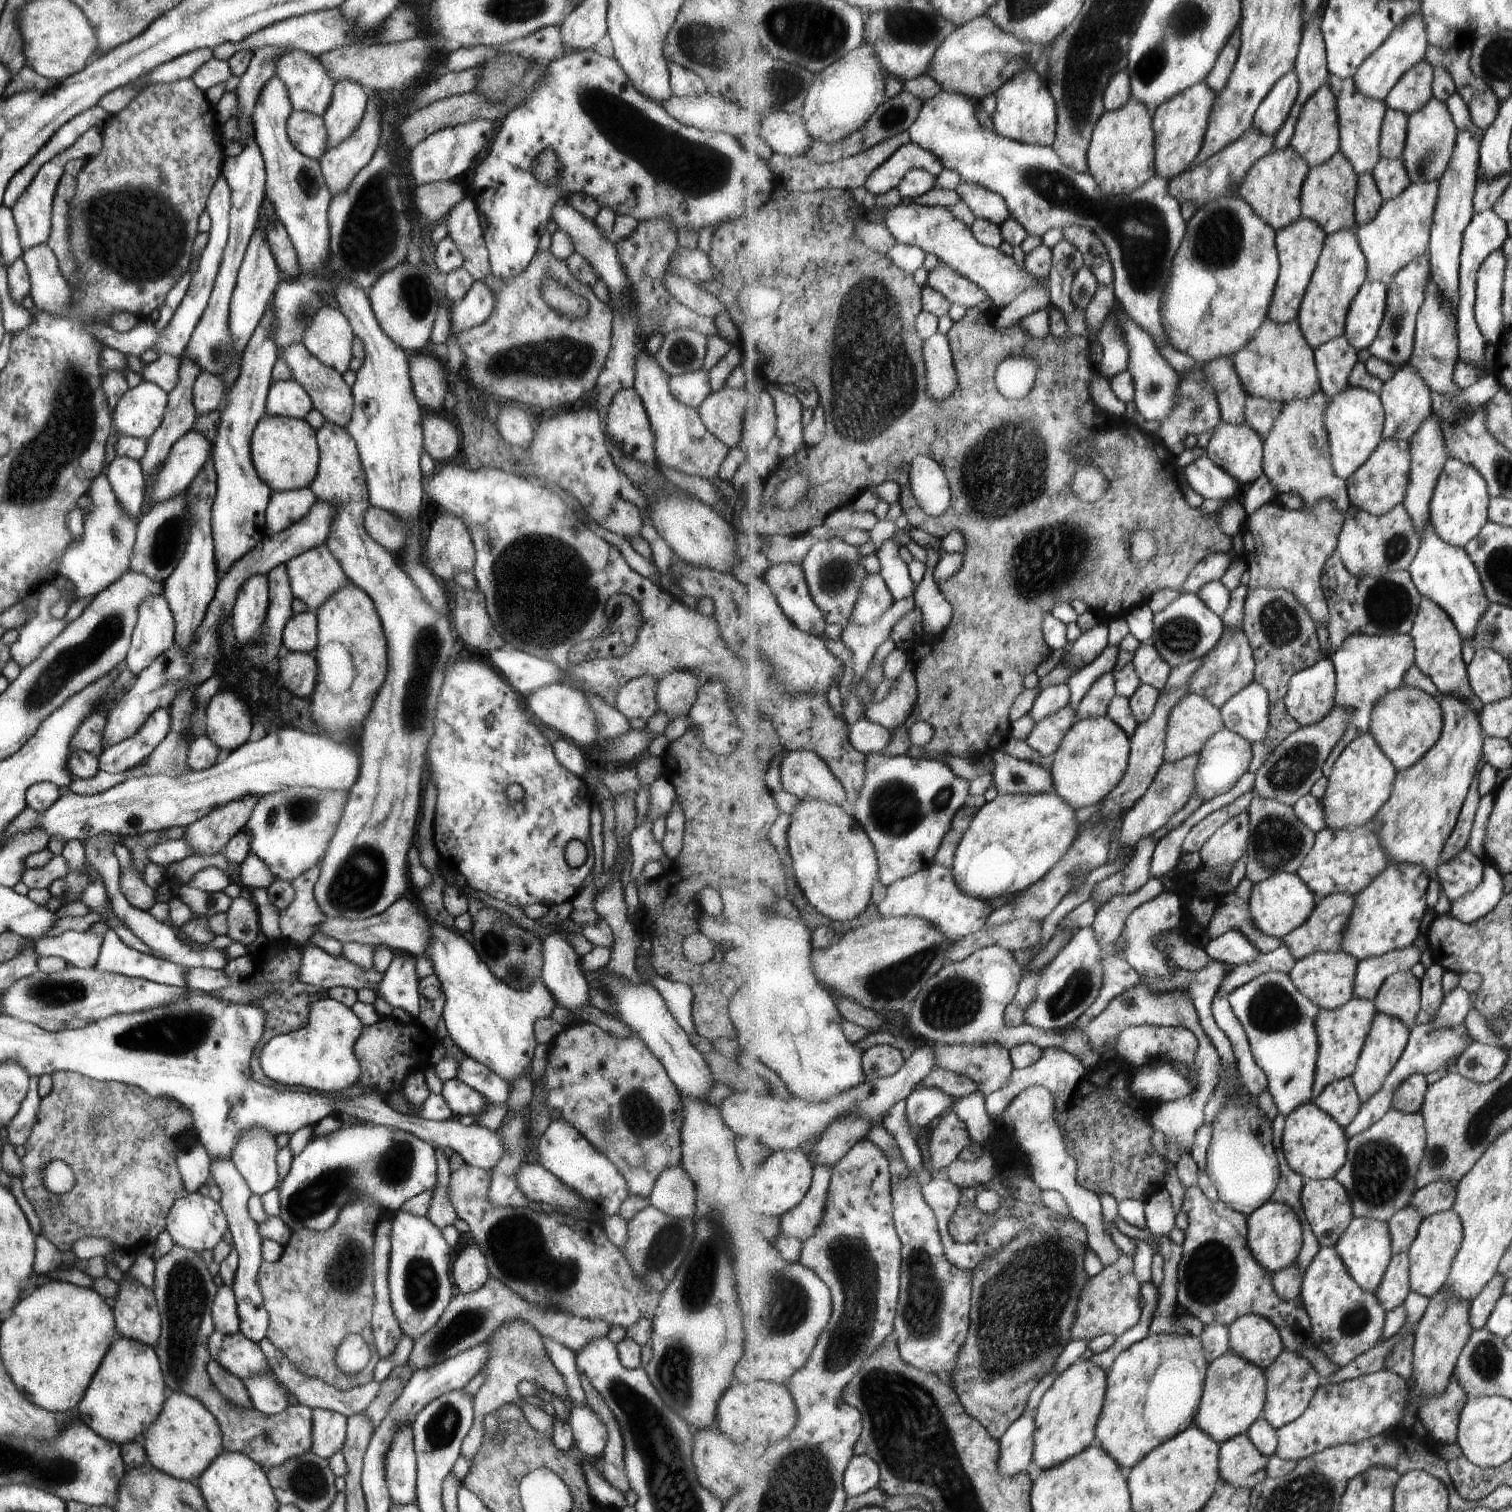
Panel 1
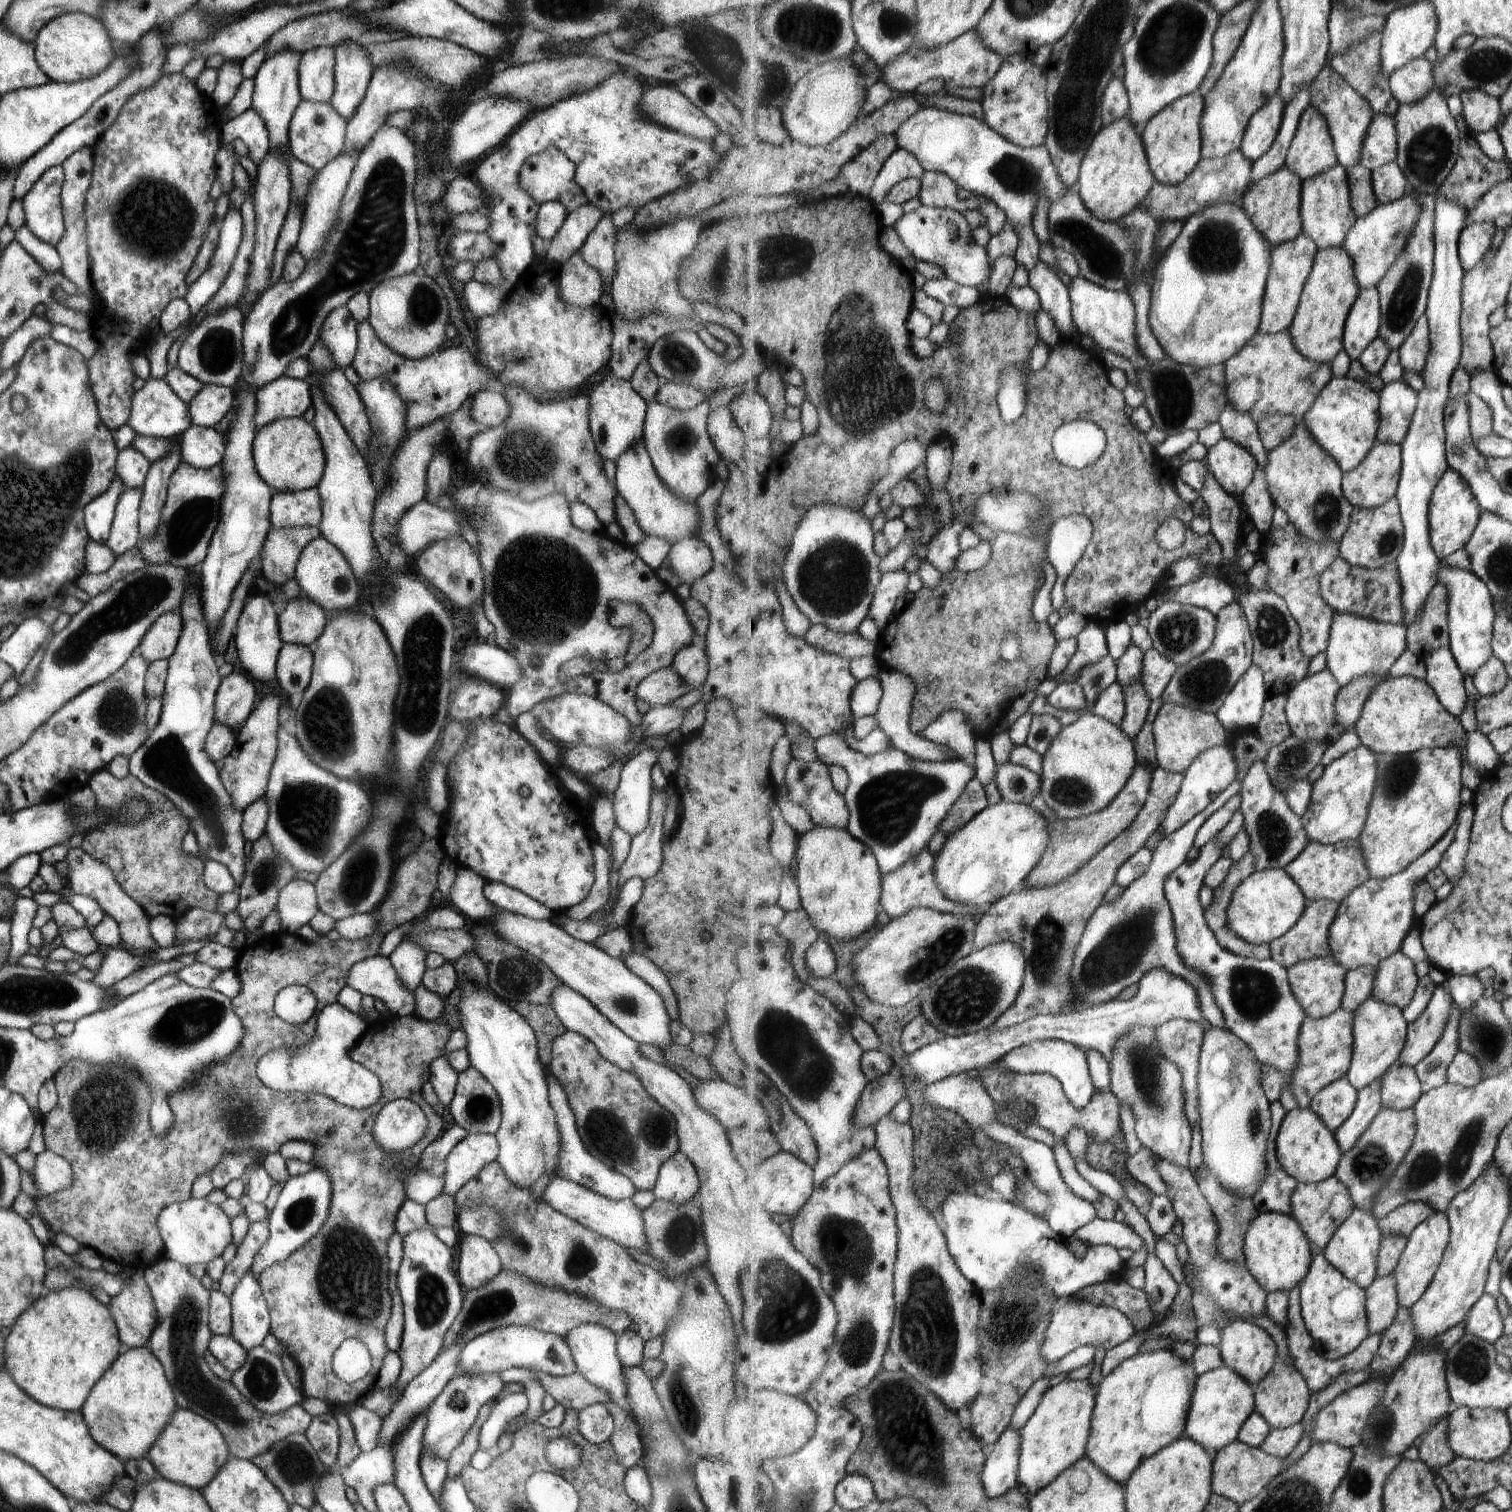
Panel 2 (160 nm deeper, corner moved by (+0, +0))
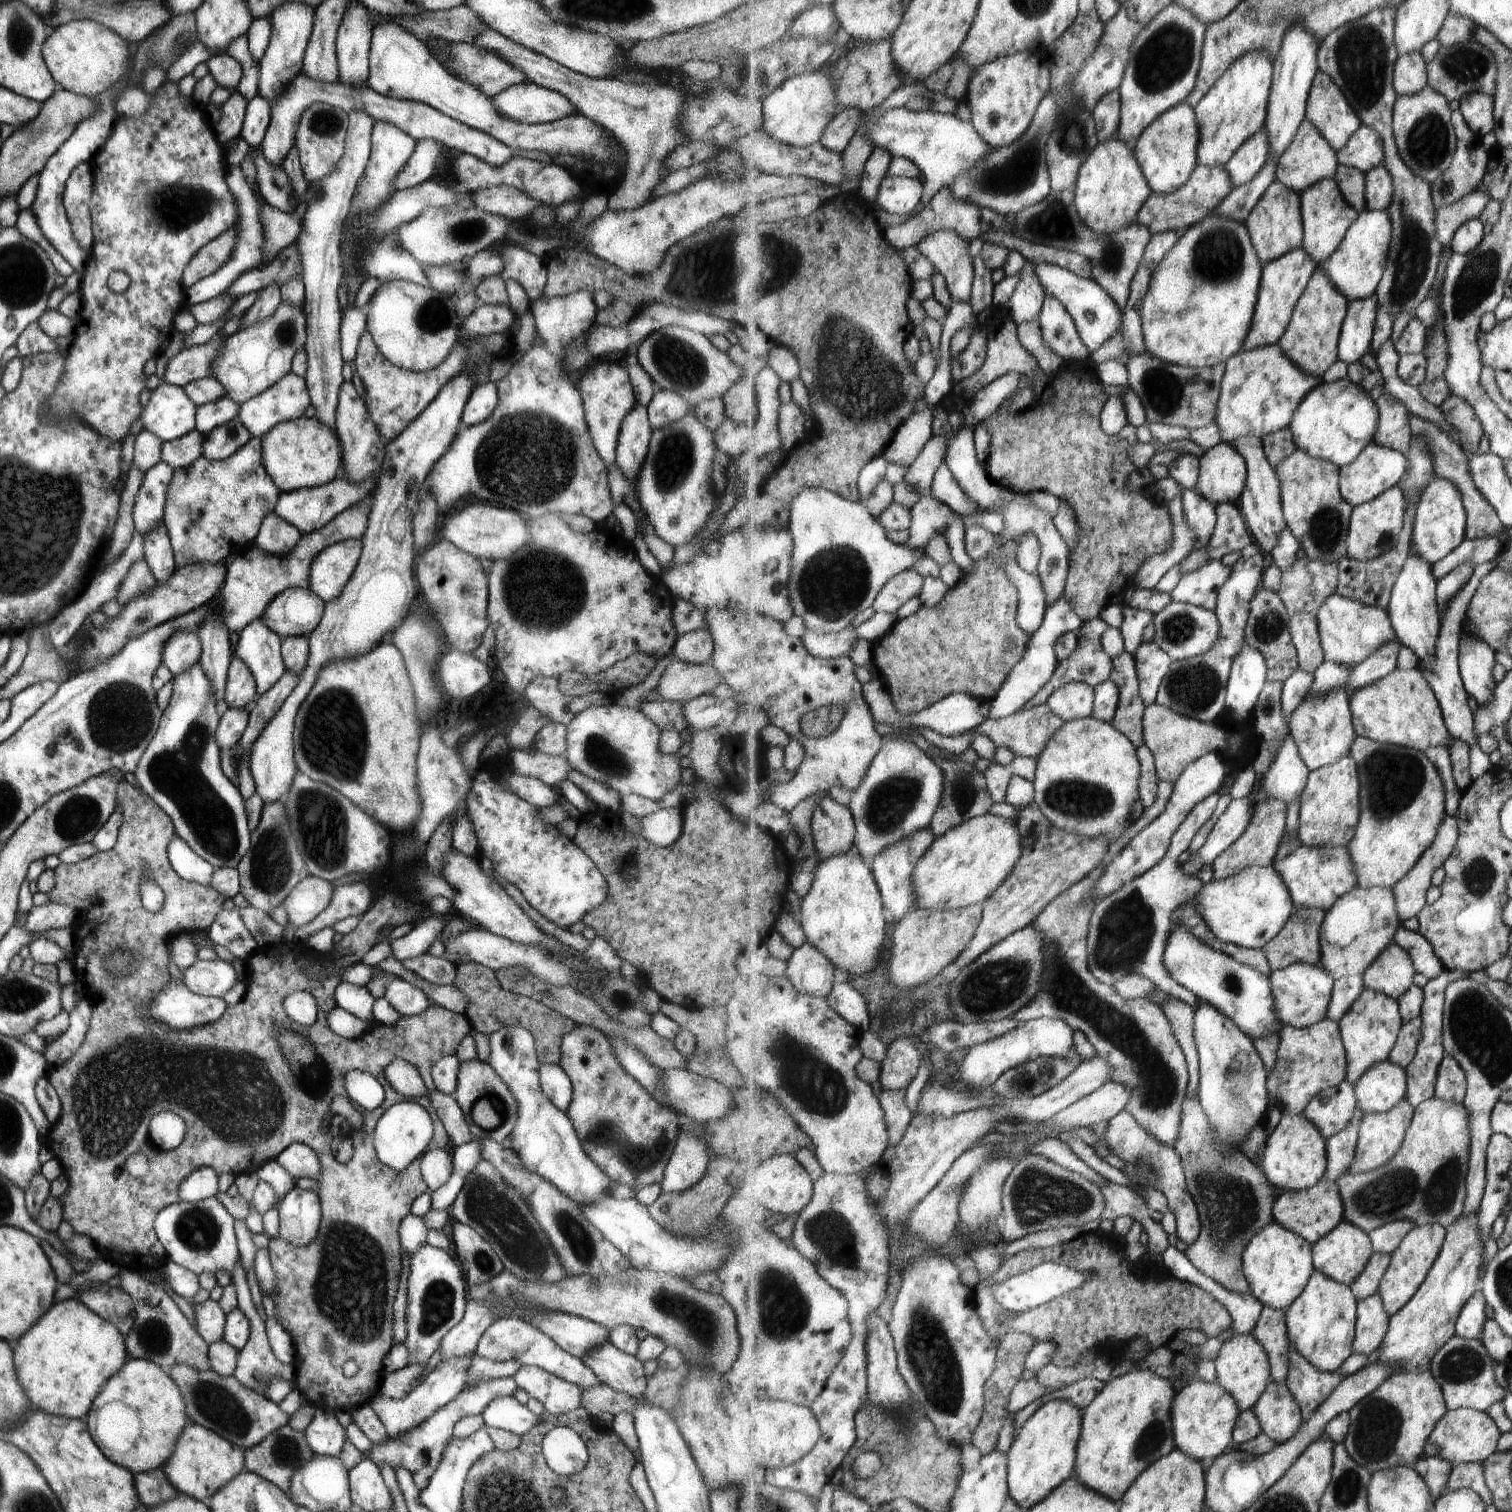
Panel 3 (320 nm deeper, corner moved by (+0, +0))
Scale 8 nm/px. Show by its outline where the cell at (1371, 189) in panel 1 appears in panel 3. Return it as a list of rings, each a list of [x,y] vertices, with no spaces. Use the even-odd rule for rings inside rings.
[[[1341,165],[1337,172],[1336,180],[1339,182],[1341,193],[1346,202],[1353,206],[1357,212],[1368,210],[1366,179],[1365,173],[1349,166]]]

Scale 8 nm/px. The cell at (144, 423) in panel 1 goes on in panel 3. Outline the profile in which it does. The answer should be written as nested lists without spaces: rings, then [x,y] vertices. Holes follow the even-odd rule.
[[[161,382],[156,388],[151,390],[147,402],[141,405],[141,413],[137,419],[142,424],[142,430],[151,432],[155,438],[159,438],[161,441],[174,440],[194,430],[195,406],[187,398],[187,394],[181,390],[181,387]]]

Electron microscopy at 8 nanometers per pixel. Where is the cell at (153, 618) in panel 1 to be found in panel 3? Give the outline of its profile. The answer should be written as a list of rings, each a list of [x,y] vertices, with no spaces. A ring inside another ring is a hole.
[[[173,632],[161,648],[161,665],[171,672],[172,676],[183,672],[191,664],[199,661],[201,646],[193,632]]]

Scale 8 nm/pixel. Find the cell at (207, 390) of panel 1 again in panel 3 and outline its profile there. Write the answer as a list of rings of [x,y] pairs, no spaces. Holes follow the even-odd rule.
[[[226,395],[221,396],[217,400],[195,406],[194,430],[205,435],[209,430],[229,422],[235,416],[238,416],[237,404]]]

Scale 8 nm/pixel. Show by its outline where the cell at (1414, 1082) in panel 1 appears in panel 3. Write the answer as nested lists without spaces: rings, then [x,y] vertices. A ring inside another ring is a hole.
[[[1379,1062],[1371,1066],[1353,1086],[1357,1105],[1367,1113],[1390,1112],[1407,1098],[1409,1074],[1396,1063]]]

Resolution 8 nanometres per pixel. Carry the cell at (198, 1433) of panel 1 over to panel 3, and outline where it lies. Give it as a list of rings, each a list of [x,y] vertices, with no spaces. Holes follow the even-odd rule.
[[[187,1420],[162,1470],[171,1487],[178,1493],[204,1502],[217,1488],[244,1469],[244,1450],[220,1438],[213,1430]]]

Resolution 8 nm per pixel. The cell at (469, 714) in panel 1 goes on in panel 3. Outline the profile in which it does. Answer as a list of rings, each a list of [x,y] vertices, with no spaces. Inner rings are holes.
[[[504,758],[478,768],[467,792],[467,818],[476,838],[477,856],[487,856],[505,882],[515,886],[529,907],[561,929],[568,929],[579,918],[599,906],[607,894],[607,882],[597,866],[571,838],[557,832],[555,823],[537,816],[537,806],[521,800],[501,782],[505,774],[513,774]]]

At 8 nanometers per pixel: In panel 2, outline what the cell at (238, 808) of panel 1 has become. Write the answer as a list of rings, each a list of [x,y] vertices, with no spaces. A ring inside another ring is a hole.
[[[284,694],[263,695],[255,708],[242,720],[236,728],[237,735],[234,736],[233,748],[227,756],[221,760],[219,767],[219,778],[224,789],[230,796],[232,807],[242,810],[249,806],[256,798],[264,794],[268,781],[269,769],[276,755],[276,730],[278,727],[278,708],[283,701]]]

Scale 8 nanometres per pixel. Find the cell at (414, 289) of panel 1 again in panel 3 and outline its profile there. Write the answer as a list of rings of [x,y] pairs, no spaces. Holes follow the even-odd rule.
[[[400,279],[381,283],[366,303],[365,328],[373,343],[393,366],[411,372],[431,370],[449,354],[460,322],[447,294]]]

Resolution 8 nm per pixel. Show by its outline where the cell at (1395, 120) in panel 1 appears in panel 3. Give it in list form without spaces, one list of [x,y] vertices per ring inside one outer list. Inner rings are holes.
[[[1362,125],[1353,138],[1345,144],[1341,152],[1337,152],[1340,165],[1358,169],[1367,174],[1385,162],[1385,146],[1381,136]]]

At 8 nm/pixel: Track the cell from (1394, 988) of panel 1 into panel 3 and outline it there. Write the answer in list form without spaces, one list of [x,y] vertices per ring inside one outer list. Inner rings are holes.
[[[1393,942],[1365,972],[1365,987],[1399,1001],[1413,986],[1413,976],[1417,973],[1412,956]]]

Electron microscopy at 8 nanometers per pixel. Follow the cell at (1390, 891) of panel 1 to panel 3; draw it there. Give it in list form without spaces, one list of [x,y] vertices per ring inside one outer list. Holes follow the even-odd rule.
[[[1357,886],[1328,911],[1321,932],[1321,962],[1320,965],[1333,974],[1335,981],[1347,976],[1365,975],[1373,962],[1385,952],[1395,941],[1397,930],[1402,927],[1401,920],[1397,916],[1397,894],[1393,888]]]

